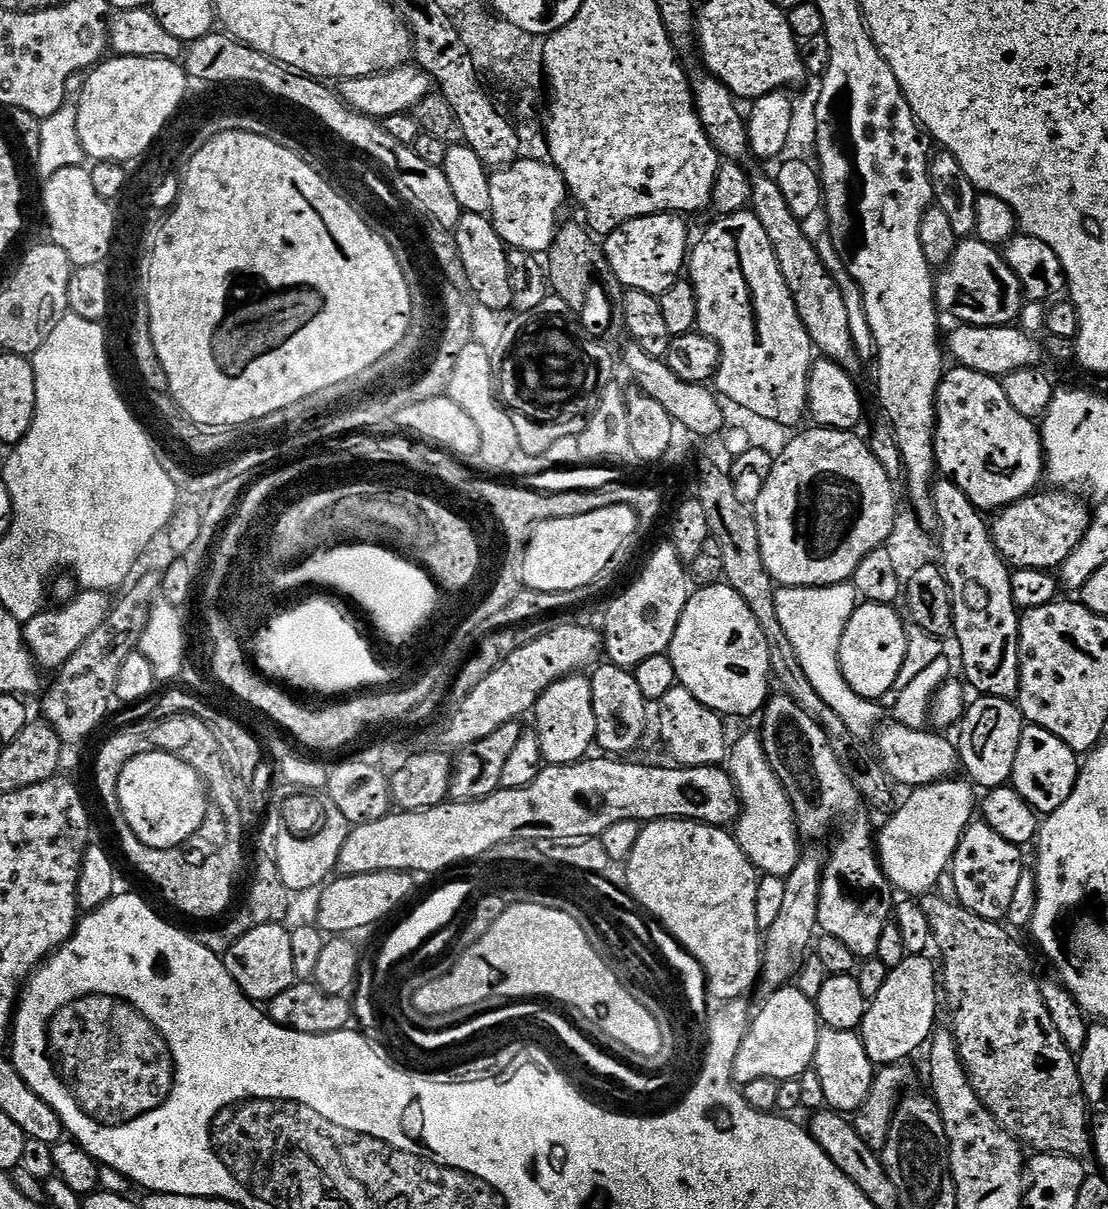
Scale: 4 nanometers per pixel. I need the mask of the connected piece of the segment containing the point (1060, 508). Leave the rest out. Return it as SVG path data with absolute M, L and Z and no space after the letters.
M1048 490L1045 496L1040 495L1027 496L991 517L992 542L1004 563L1013 569L1059 569L1080 545L1088 529L1090 508L1088 512L1089 505L1079 495L1067 490Z

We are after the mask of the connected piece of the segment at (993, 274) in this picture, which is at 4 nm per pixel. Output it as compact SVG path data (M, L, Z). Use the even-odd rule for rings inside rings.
M975 238L961 239L952 252L948 263L939 269L935 277L936 307L941 313L953 316L961 325L973 324L979 328L1003 328L1011 325L1020 315L1022 293L1018 278L1003 255L993 245L984 244Z

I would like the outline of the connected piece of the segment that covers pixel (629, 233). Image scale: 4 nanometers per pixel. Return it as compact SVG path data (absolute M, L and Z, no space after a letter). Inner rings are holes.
M659 212L653 216L634 218L603 237L604 257L614 270L620 287L627 290L646 290L646 294L659 296L681 279L690 255L688 224L683 215Z

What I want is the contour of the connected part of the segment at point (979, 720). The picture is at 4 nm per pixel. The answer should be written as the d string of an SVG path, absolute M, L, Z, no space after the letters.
M977 695L975 699L973 704L971 701L967 705L964 719L958 725L960 762L963 771L965 773L968 771L967 779L977 789L1000 788L1011 781L1014 758L1018 754L1018 742L1022 738L1026 721L1019 707L1012 700L981 695Z

